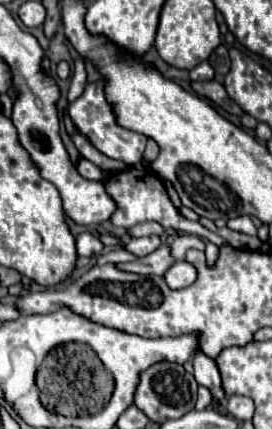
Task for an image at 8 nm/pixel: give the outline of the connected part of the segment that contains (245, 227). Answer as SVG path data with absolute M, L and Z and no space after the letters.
M238 216L238 218L228 220L228 228L236 230L236 232L242 232L242 234L256 236L256 226L254 226L254 222L248 216Z

